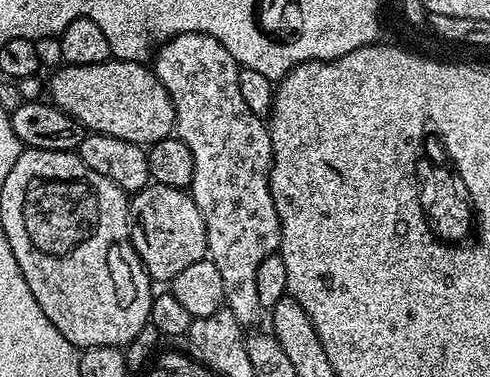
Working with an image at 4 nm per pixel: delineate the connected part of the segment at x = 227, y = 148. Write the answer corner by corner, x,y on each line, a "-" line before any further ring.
202,33
175,35
174,38
168,39
155,48
155,59
154,70
156,76
162,81
166,93
174,105
174,113
176,114
175,138
181,139
186,145
186,149
190,149
190,153
194,153
194,177
192,178
190,194
202,213
202,221
206,221
207,258
211,259
214,265
218,265
218,274
222,276
222,293
224,294
227,310
234,313
234,317
240,322
241,327
245,329
255,328
259,324
256,322
259,321
260,314
262,314
262,308
258,301
258,265
262,265
262,261
266,261
266,257
277,254
280,249
280,218
278,217
278,209
274,205
272,180
270,178
272,173
272,133
269,124
261,116
250,113
250,108
246,106
246,100
242,98
242,89
238,89
241,66
234,61
234,57
230,57
226,45
222,45
214,37

